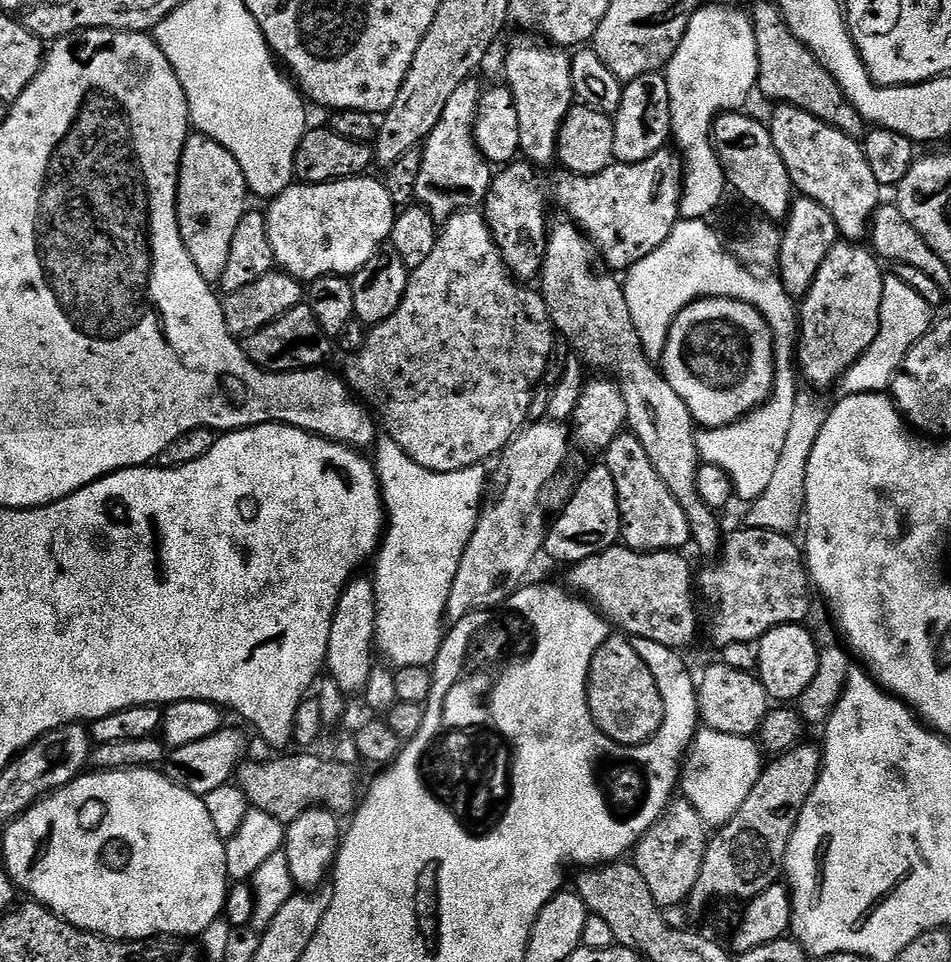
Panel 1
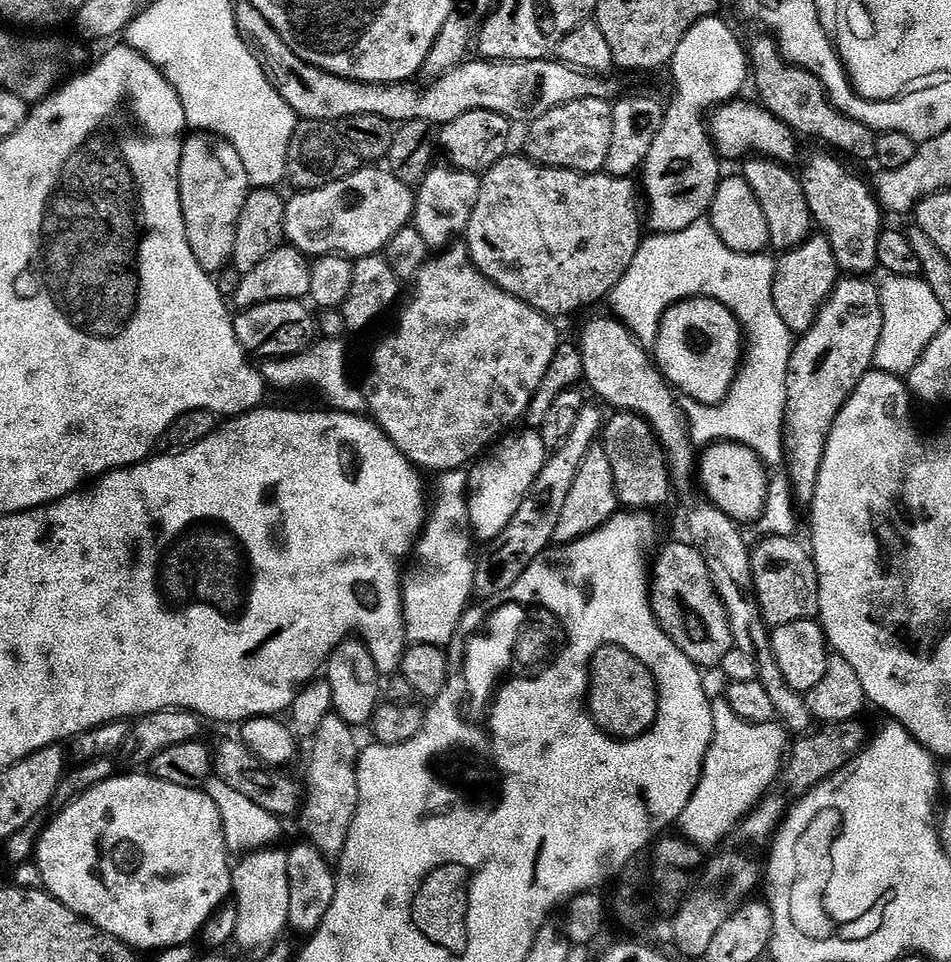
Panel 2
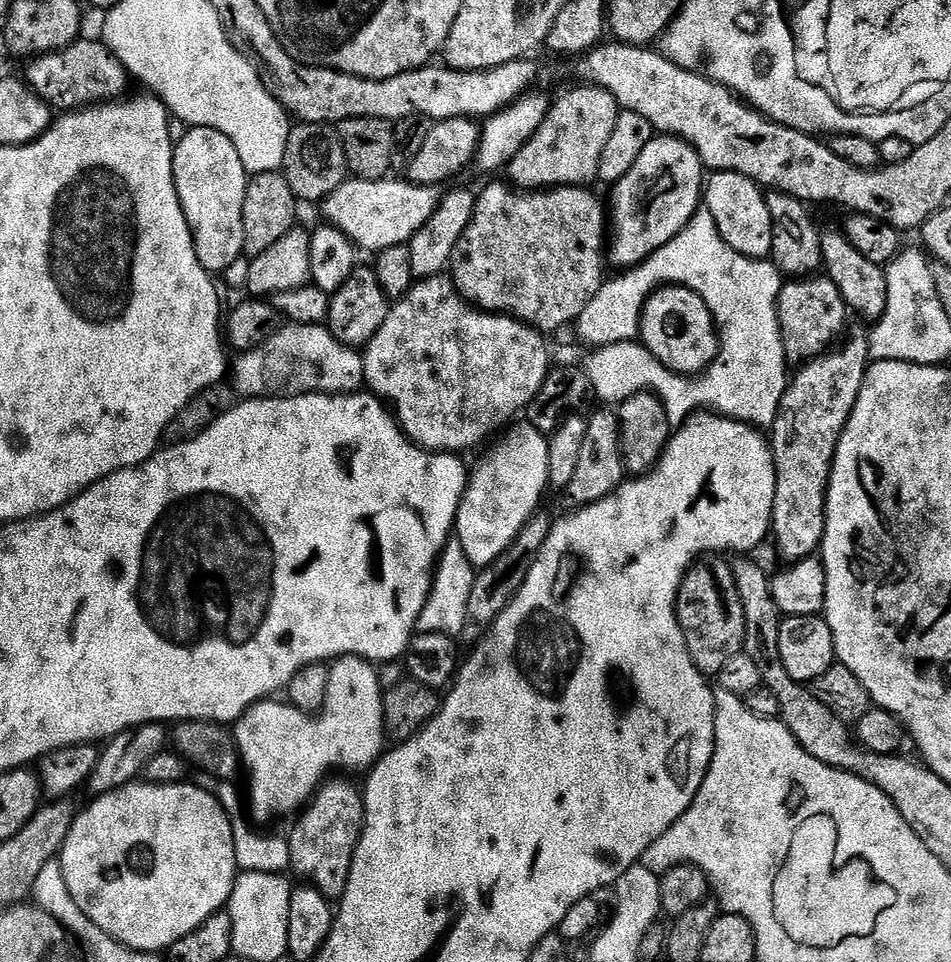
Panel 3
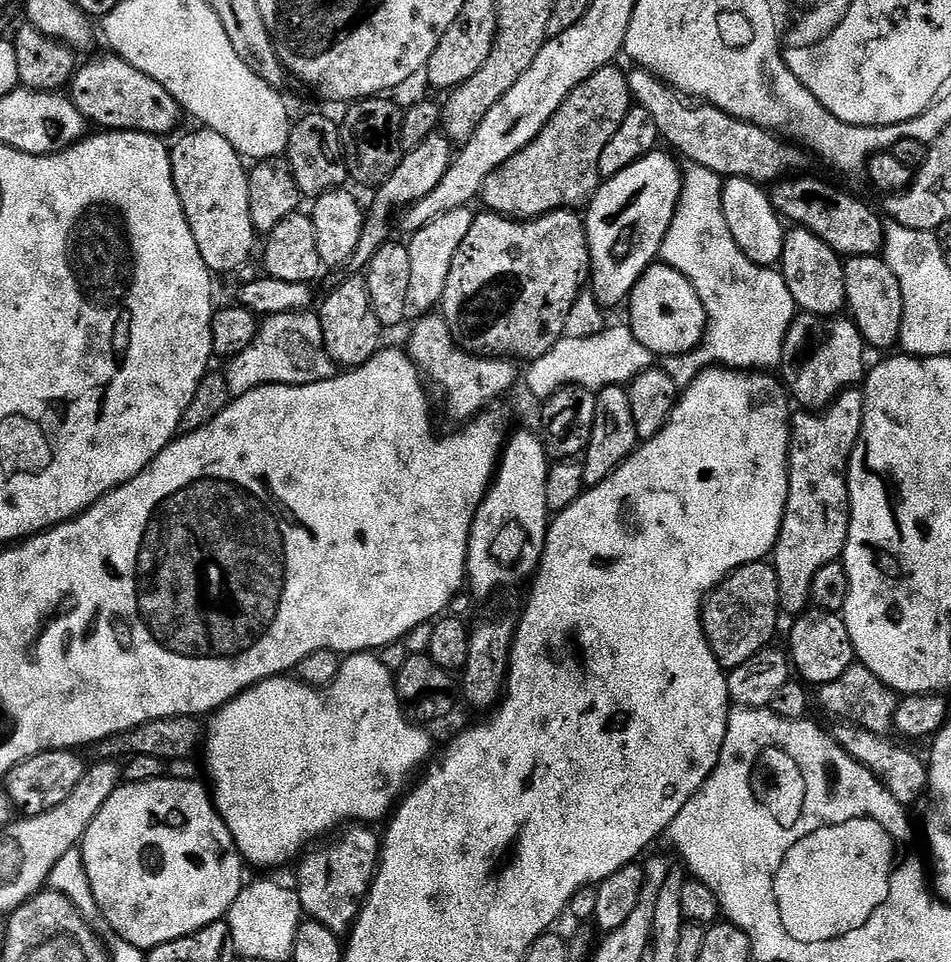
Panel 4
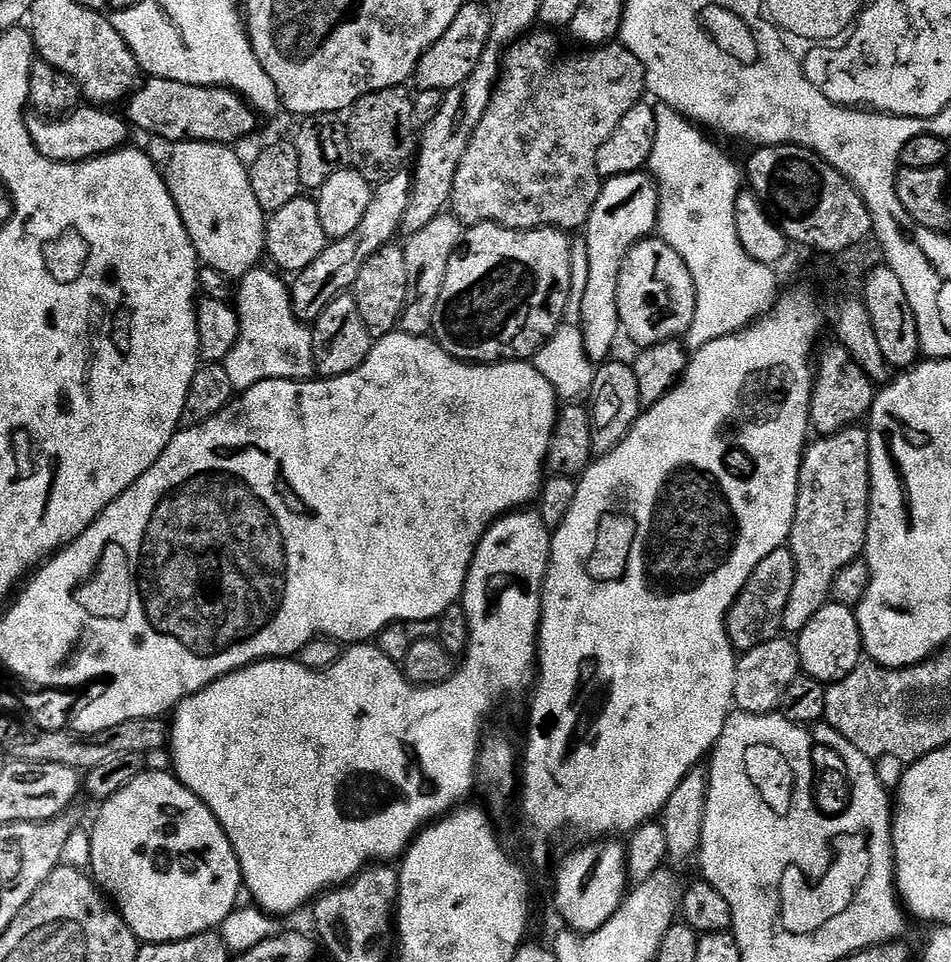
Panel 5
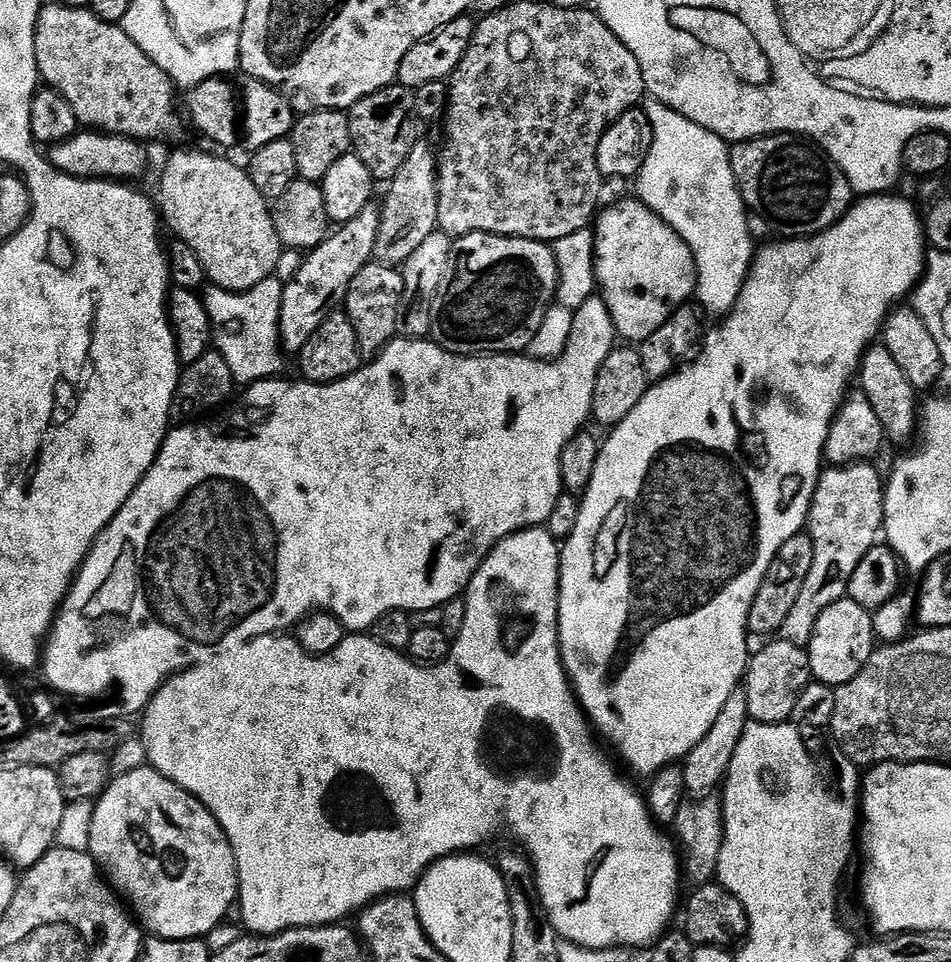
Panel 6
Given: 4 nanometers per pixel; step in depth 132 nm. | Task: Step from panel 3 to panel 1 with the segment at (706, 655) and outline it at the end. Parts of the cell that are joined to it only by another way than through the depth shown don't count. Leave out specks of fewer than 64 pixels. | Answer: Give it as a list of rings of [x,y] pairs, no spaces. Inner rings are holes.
[[[613,546],[571,565],[567,569],[569,584],[567,587],[577,597],[591,604],[593,609],[598,610],[605,621],[625,637],[658,642],[673,650],[684,650],[696,636],[698,600],[694,595],[694,572],[692,576],[691,566],[680,556],[683,555],[679,551],[635,552],[632,548]]]

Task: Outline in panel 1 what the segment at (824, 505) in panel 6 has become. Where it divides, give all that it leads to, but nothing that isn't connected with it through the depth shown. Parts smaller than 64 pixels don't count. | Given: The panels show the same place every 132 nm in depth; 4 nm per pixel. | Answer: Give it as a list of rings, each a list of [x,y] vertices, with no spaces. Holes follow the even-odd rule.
[[[837,242],[826,254],[822,266],[818,266],[818,274],[814,274],[812,285],[798,308],[798,347],[794,360],[803,383],[805,380],[816,388],[828,388],[835,380],[836,383],[843,381],[850,366],[862,358],[878,334],[886,272],[880,269],[881,261],[867,247],[860,247],[864,246],[856,242]]]

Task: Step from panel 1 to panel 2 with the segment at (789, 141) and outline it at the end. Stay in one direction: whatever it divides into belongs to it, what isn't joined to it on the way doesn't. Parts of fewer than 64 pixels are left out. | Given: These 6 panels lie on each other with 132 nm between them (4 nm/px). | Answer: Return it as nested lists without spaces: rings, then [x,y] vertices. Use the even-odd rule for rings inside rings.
[[[819,150],[799,173],[800,185],[812,211],[815,227],[830,242],[841,273],[872,274],[878,268],[878,238],[882,231],[882,209],[876,193],[860,176],[855,176],[839,155]]]

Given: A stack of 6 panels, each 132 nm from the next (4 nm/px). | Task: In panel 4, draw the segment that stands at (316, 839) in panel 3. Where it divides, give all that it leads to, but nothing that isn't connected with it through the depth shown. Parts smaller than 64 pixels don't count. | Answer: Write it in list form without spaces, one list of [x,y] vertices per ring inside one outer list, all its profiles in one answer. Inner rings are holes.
[[[364,822],[349,823],[339,833],[341,836],[337,840],[330,841],[317,852],[305,851],[299,861],[301,864],[296,872],[294,891],[300,898],[303,915],[307,919],[322,922],[326,930],[341,938],[351,933],[356,916],[360,913],[360,905],[372,887],[372,877],[380,862],[382,836],[372,828],[375,827]]]

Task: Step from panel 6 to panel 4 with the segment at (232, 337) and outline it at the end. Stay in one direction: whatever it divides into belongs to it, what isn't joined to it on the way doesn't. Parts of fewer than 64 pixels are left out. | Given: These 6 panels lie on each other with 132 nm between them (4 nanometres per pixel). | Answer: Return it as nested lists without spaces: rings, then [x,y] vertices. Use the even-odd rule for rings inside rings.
[[[315,311],[274,314],[261,323],[258,334],[242,354],[227,361],[226,375],[233,397],[267,384],[306,386],[337,375],[338,365],[326,354],[322,326]]]

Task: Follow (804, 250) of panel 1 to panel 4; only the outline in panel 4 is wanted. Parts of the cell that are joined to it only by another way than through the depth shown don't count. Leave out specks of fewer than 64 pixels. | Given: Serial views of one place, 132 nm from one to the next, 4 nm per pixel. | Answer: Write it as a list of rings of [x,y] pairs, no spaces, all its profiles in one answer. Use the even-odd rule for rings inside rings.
[[[800,314],[797,315],[796,319],[792,321],[792,325],[790,326],[790,330],[786,336],[786,342],[784,343],[784,359],[782,361],[782,368],[785,368],[783,379],[786,381],[788,379],[788,384],[792,387],[791,395],[794,397],[796,395],[796,400],[800,403],[799,407],[804,410],[819,410],[822,408],[827,408],[828,405],[833,404],[836,401],[836,398],[840,396],[847,388],[854,388],[860,385],[863,385],[866,379],[866,373],[869,371],[870,364],[867,364],[864,361],[864,348],[866,349],[866,341],[864,336],[860,332],[859,326],[856,325],[855,320],[851,318],[845,318],[845,320],[841,318],[839,315],[835,316],[813,316],[811,314]]]

